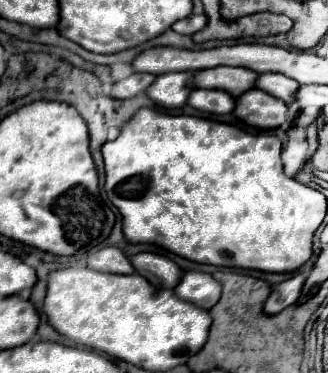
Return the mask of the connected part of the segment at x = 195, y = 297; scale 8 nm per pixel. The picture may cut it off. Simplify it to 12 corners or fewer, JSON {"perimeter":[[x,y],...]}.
{"perimeter":[[186,271],[176,285],[184,301],[210,309],[220,283],[200,271]]}

